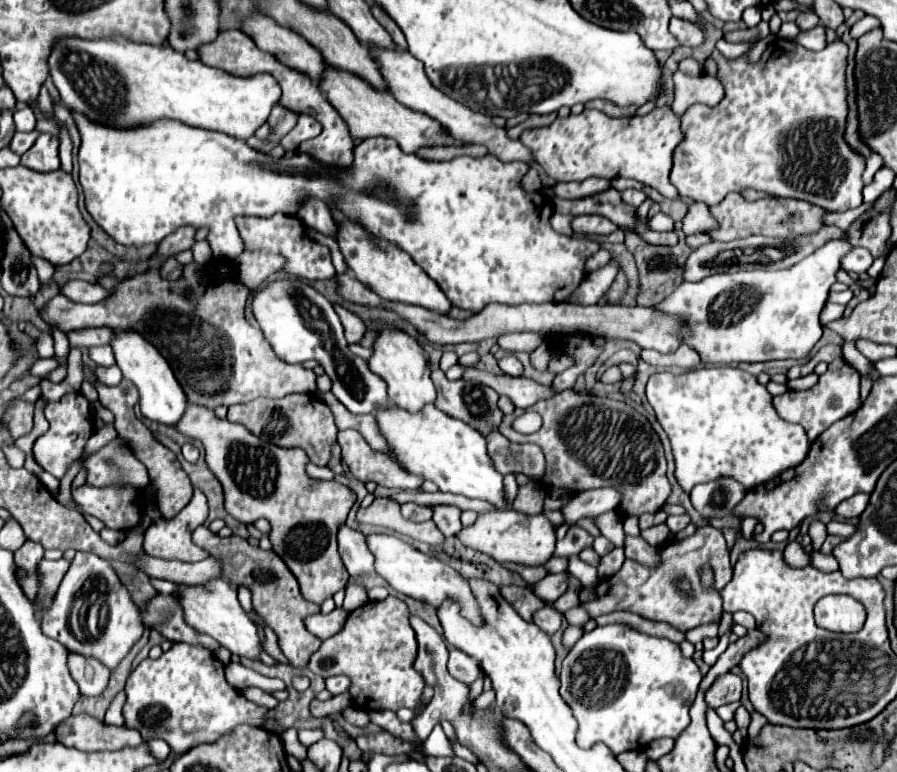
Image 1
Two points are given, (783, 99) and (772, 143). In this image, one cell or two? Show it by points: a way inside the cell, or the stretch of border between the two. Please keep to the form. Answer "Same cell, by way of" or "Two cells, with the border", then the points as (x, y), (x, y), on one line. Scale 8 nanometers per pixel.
Same cell, by way of (784, 125)

